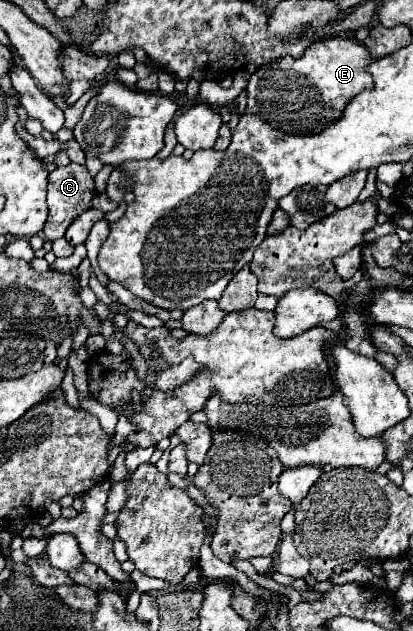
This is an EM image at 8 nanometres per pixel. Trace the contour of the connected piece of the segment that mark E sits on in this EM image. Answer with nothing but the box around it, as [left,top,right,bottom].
[247,37,373,133]

